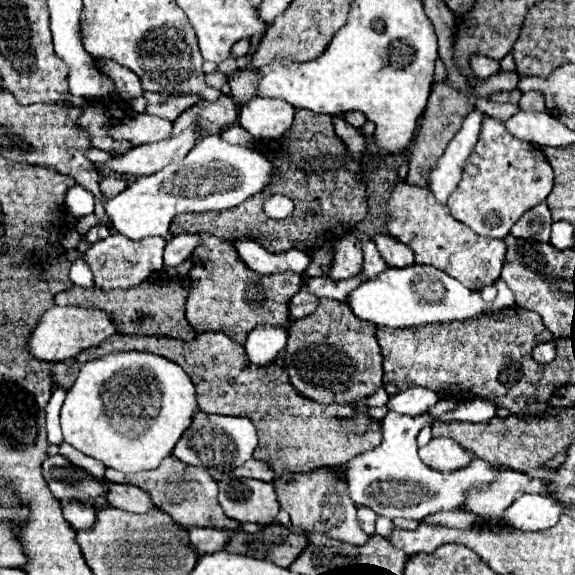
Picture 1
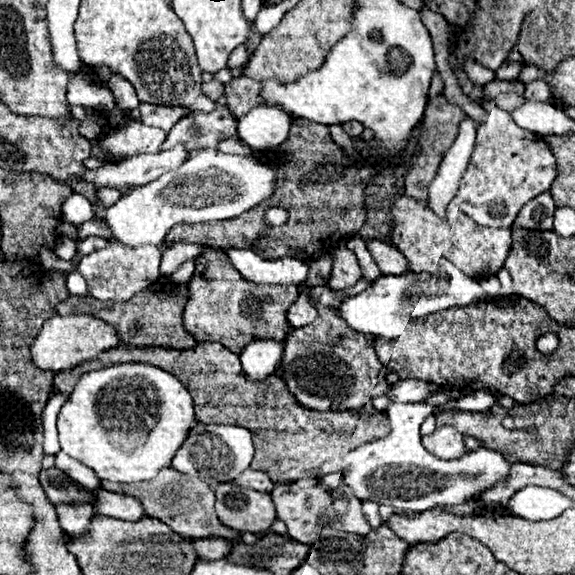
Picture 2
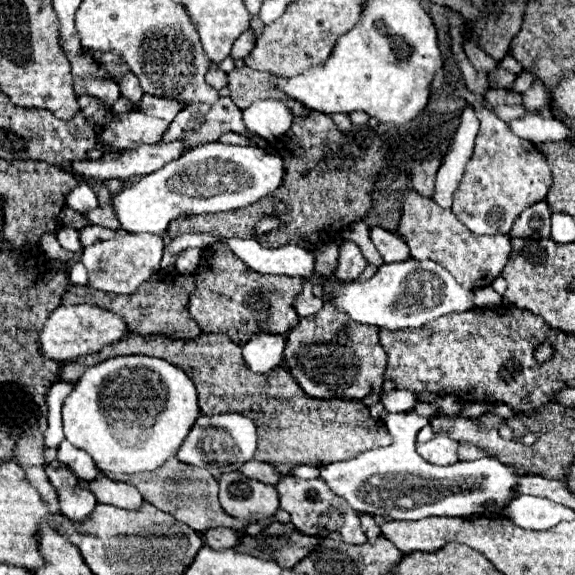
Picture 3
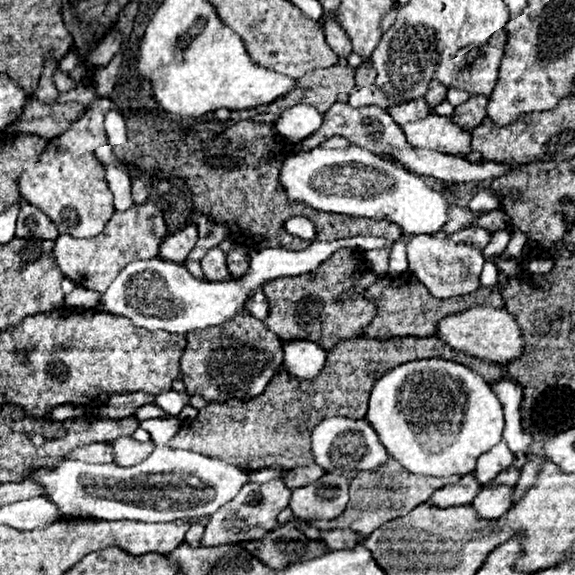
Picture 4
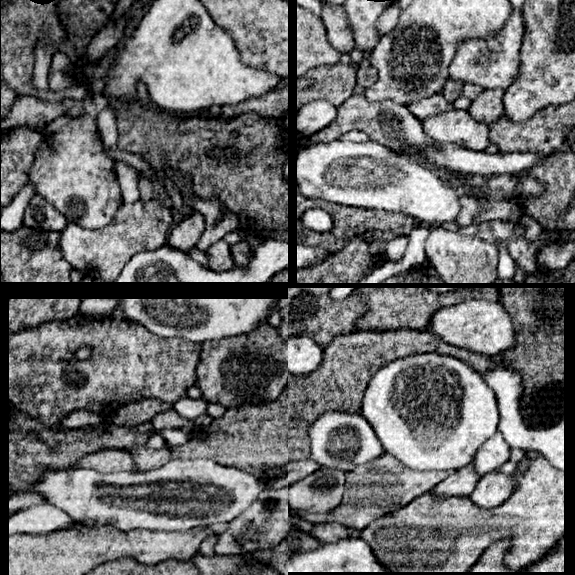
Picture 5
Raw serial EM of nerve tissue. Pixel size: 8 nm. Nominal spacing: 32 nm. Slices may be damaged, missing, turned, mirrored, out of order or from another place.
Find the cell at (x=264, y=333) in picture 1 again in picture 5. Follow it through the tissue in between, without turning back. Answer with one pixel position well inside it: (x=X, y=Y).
(x=298, y=355)

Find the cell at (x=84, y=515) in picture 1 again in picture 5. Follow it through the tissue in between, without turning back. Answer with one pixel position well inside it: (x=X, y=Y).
(x=492, y=490)

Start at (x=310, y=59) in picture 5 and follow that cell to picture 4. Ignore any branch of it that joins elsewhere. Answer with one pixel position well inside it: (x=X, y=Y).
(x=275, y=33)

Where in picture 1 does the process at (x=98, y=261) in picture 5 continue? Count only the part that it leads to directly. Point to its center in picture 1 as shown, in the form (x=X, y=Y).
(x=415, y=217)

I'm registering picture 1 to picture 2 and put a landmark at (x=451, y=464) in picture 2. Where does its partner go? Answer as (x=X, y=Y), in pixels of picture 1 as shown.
(x=447, y=474)

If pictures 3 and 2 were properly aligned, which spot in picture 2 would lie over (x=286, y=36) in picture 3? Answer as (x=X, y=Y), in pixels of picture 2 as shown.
(x=282, y=46)

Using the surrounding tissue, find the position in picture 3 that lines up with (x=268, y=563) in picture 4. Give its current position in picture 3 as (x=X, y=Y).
(x=299, y=560)

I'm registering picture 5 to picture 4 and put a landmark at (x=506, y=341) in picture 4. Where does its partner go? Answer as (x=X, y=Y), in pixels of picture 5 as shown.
(x=502, y=334)

